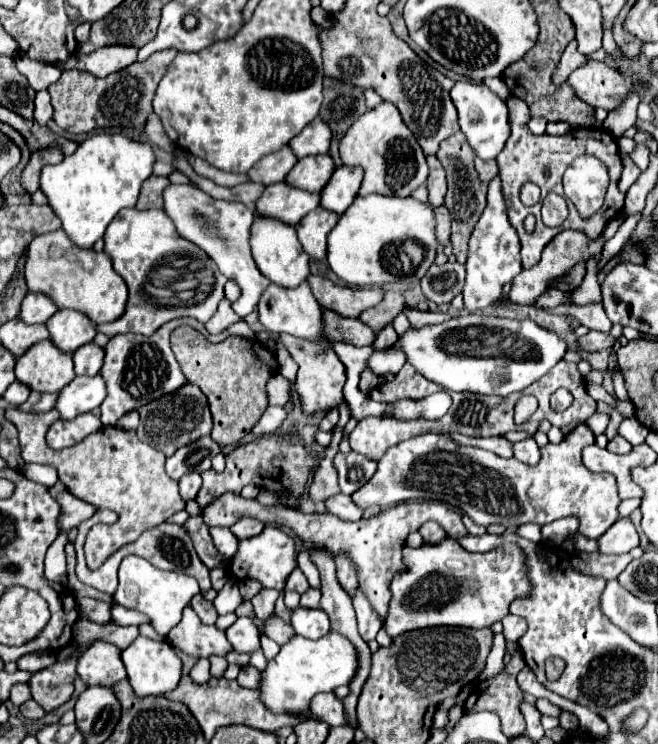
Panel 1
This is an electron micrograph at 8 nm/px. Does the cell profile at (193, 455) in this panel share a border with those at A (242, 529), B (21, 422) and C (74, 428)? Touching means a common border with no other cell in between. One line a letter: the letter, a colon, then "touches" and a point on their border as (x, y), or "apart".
A: apart
B: touches (167, 473)
C: apart

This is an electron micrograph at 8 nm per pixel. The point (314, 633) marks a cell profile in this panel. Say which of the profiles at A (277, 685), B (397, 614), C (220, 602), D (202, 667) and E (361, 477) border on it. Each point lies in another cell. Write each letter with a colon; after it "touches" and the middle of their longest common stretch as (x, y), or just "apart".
A: touches (310, 638)
B: apart
C: apart
D: apart
E: apart

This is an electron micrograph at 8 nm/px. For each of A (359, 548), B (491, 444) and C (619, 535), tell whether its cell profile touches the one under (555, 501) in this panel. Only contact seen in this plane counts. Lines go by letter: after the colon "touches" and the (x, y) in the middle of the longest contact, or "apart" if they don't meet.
A: touches (428, 499)
B: touches (479, 447)
C: touches (608, 528)

